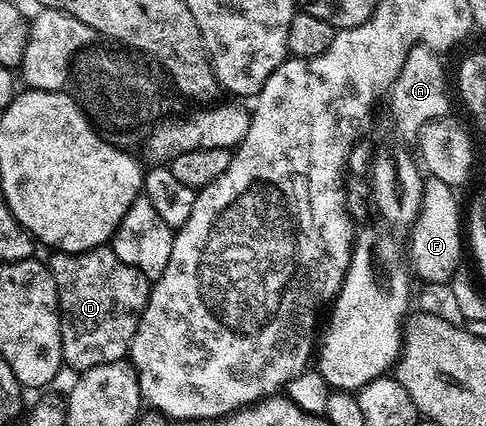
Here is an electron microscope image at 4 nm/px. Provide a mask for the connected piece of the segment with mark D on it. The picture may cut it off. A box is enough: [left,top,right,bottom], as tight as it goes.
[47,247,151,371]

